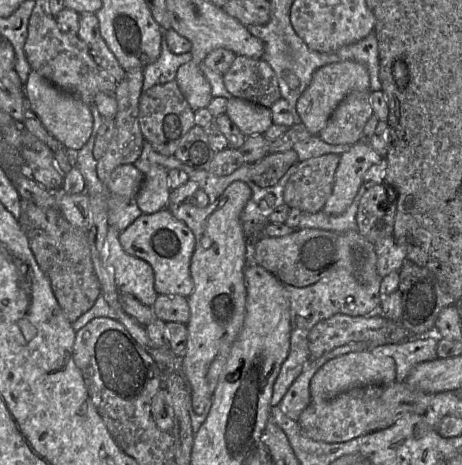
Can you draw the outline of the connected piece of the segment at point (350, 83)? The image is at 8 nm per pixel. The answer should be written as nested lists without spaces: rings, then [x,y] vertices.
[[[341,61],[317,69],[308,87],[296,103],[296,110],[302,123],[311,135],[318,135],[343,98],[352,91],[370,91],[370,77],[367,68],[358,62]]]

